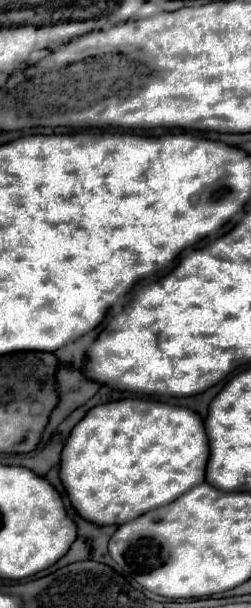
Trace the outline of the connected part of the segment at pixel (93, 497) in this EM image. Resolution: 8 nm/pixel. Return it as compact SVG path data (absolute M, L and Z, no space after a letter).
M128 397L92 407L72 429L62 449L60 479L72 507L84 519L98 525L120 525L200 485L208 457L208 435L196 411Z

